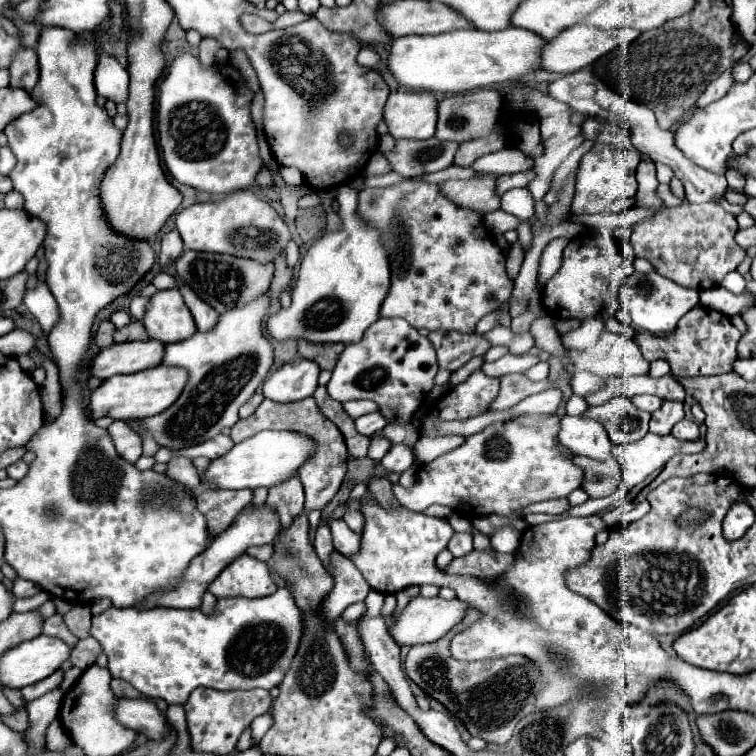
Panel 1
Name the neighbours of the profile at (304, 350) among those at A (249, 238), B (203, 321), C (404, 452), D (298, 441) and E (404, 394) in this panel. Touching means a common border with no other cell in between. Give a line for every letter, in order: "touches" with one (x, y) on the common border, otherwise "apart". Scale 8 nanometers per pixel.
A: apart
B: apart
C: apart
D: apart
E: touches (338, 357)

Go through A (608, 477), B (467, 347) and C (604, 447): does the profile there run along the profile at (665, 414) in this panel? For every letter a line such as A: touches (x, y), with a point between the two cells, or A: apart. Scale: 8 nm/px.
A: apart
B: apart
C: apart

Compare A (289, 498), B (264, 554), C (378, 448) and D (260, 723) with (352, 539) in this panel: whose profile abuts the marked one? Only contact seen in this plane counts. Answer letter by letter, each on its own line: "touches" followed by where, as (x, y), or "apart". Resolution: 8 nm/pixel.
A: apart
B: apart
C: apart
D: apart

